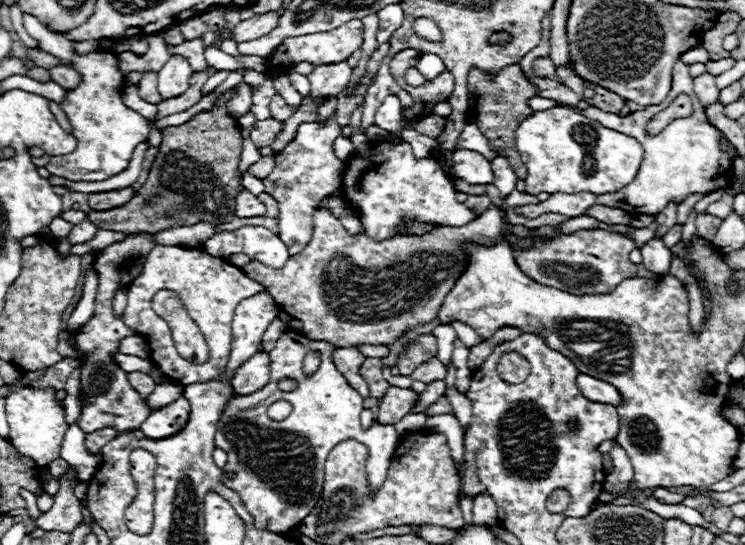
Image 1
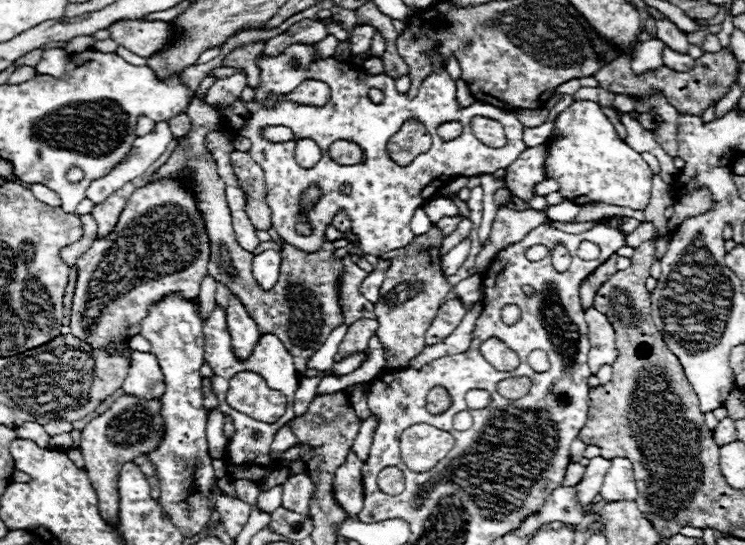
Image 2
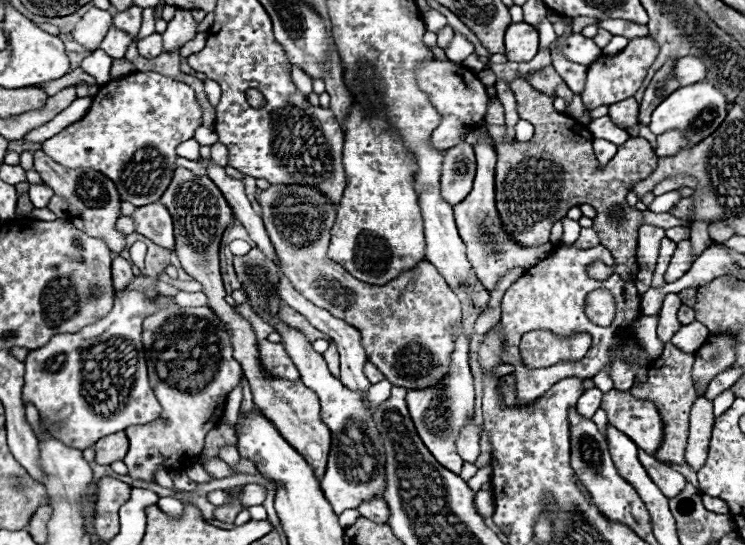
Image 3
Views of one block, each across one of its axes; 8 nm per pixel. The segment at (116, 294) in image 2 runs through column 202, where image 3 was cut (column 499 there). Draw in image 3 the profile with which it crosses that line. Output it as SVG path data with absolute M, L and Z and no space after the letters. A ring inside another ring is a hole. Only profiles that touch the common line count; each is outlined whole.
M476 144L474 148L476 152L476 180L474 180L474 188L472 192L466 196L466 200L462 200L460 204L454 206L454 216L456 216L456 224L460 230L460 236L466 244L466 252L468 252L468 260L472 262L478 278L488 284L488 286L496 286L498 278L504 276L508 270L512 268L532 268L536 266L540 260L544 260L544 256L550 254L550 242L540 246L540 248L522 248L518 244L514 244L508 234L504 232L498 212L496 212L496 202L494 202L494 166L496 166L496 152L492 146L486 144Z

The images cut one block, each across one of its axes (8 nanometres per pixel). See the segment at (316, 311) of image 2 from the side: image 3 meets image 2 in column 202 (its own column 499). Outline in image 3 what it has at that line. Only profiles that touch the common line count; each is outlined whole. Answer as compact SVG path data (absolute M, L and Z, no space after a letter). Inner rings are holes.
M516 78L510 84L514 96L516 96L516 110L520 116L528 116L528 122L534 124L536 134L530 142L510 142L502 148L502 160L496 164L496 210L500 212L500 220L504 224L504 230L516 240L516 244L524 244L528 248L546 244L550 240L550 230L556 220L564 218L566 212L580 204L592 204L598 212L594 218L594 228L600 234L600 244L606 246L616 262L616 272L632 282L638 274L636 264L636 246L638 246L638 228L642 224L642 212L636 208L630 208L626 204L628 186L636 184L638 180L648 178L656 168L656 154L650 148L650 144L644 138L630 138L622 146L618 146L616 156L608 162L606 168L598 166L598 160L592 152L592 134L588 128L574 118L560 114L552 108L552 96L534 90L524 78Z

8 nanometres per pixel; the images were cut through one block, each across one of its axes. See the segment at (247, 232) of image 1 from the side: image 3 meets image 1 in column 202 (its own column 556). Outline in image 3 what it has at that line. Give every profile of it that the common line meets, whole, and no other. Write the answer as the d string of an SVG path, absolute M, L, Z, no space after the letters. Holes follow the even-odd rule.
M564 218L564 234L562 234L562 240L556 244L556 248L560 246L568 246L568 244L574 244L576 238L580 234L580 224L570 220L570 218Z

